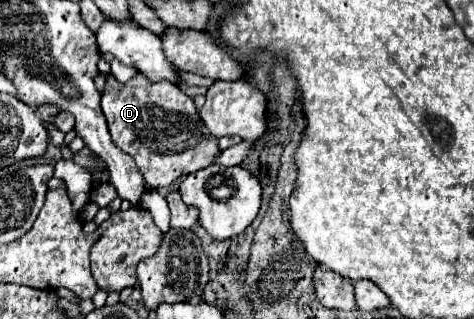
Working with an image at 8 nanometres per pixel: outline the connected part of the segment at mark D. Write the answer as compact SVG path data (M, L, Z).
M141 74L121 84L113 76L107 80L101 108L107 116L109 134L117 148L127 152L147 180L147 188L169 186L175 178L207 168L221 152L217 138L207 132L193 100L171 82L149 82Z

